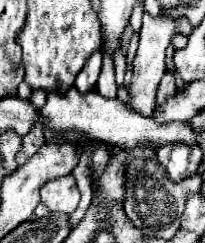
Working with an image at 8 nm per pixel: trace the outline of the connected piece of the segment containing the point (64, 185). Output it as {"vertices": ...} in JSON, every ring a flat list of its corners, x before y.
{"vertices":[[72,174,46,182,40,190,40,196,42,196,42,204,48,210,64,212,64,214,72,214,74,204,80,202,80,192,76,188]]}

